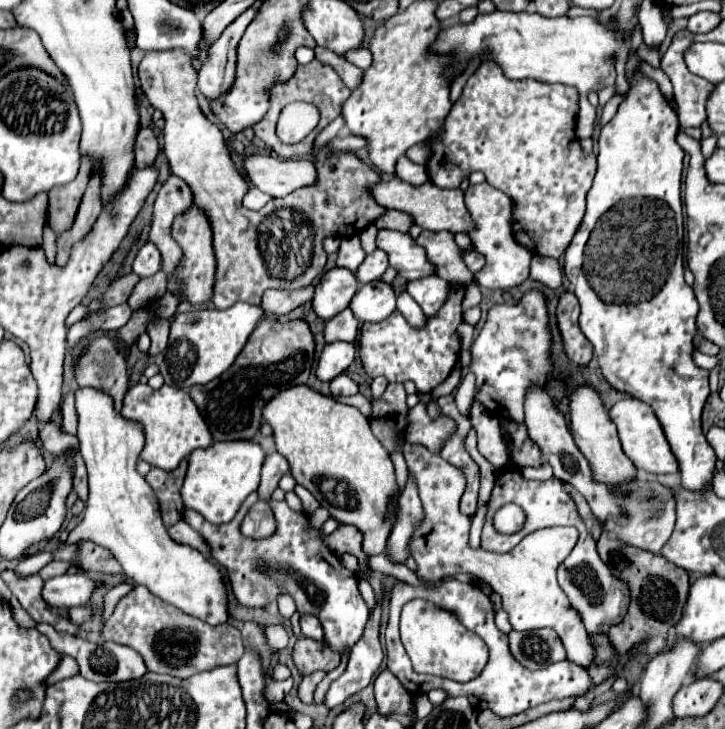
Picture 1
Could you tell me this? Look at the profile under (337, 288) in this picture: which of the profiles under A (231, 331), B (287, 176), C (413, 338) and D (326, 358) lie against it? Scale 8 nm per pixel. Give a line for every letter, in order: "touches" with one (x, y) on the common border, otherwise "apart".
A: apart
B: apart
C: apart
D: apart

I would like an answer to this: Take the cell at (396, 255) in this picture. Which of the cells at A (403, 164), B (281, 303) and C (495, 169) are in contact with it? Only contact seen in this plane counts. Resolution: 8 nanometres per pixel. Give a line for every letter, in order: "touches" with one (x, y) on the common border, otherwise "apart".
A: apart
B: apart
C: apart

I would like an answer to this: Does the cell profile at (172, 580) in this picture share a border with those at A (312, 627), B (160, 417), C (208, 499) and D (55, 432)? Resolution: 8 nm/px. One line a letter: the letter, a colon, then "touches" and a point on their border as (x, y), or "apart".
A: apart
B: touches (143, 429)
C: apart
D: touches (78, 442)

